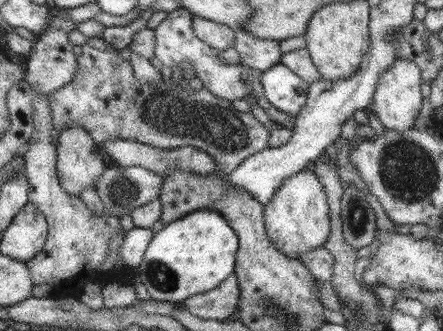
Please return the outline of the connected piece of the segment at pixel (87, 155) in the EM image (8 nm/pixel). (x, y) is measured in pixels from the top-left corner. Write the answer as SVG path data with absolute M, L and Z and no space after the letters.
M74 122L59 135L57 166L62 187L69 194L80 196L83 189L93 187L104 171L104 163L92 140L86 128Z

